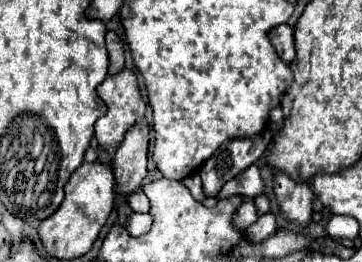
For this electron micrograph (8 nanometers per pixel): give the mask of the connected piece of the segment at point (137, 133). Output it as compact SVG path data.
M143 118L131 130L127 130L123 142L113 158L115 190L123 196L141 188L147 174L147 148L149 148L149 124Z

